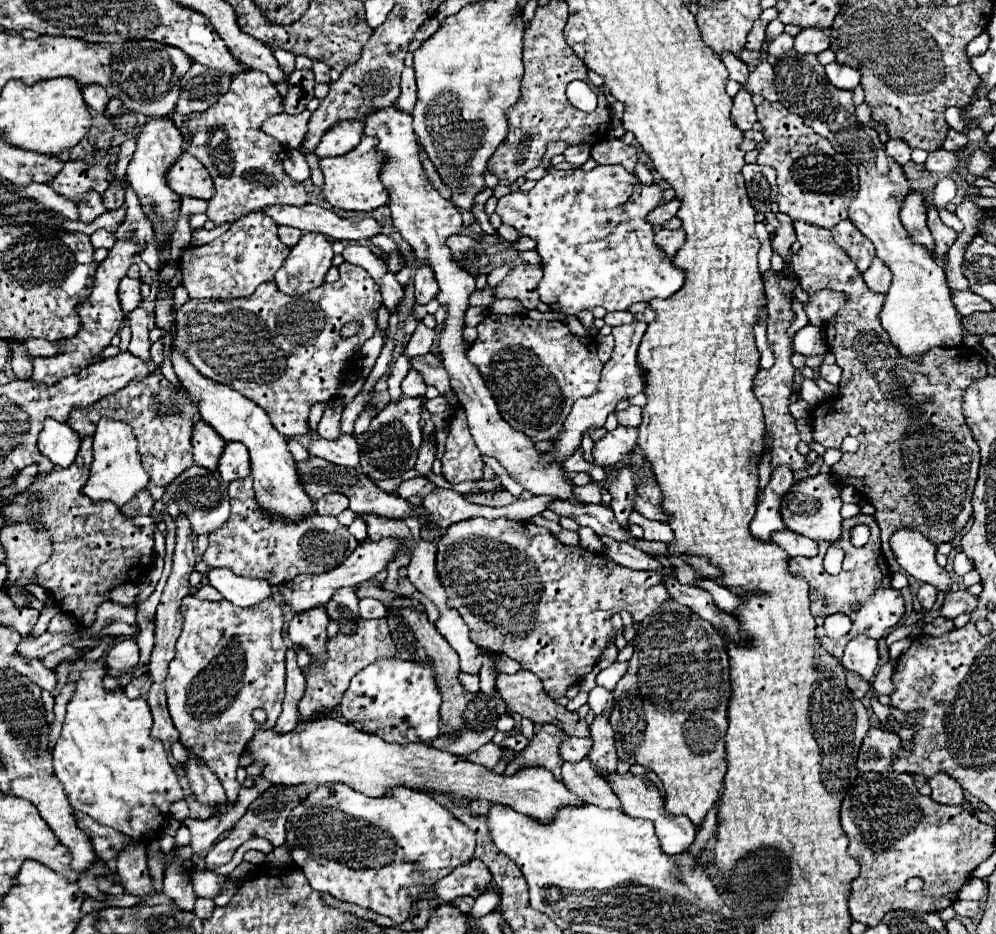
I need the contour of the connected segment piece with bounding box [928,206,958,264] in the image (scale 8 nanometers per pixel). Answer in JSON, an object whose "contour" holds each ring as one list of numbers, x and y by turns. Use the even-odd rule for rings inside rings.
{"contour":[[928,206,928,228,930,228,932,236,934,236,932,256,934,256,936,260,940,260,942,264,946,264,948,250,950,250,950,246,956,242,958,234,956,234,952,228,948,228,948,226,942,224,942,220,940,220,940,216,938,216,938,212,936,212,934,206]]}

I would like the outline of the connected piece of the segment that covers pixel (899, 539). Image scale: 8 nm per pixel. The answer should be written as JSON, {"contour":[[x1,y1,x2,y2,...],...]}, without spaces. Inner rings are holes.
{"contour":[[900,528,898,532,892,534,890,546,896,554,898,564,902,566,906,574,914,576,920,582,934,586,942,594,950,592,952,578,944,568,938,566,934,558,936,546,928,542,918,530]]}

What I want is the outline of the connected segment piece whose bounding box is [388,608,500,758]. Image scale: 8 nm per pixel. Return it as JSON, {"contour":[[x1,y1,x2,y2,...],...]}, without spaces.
{"contour":[[414,608,388,610,388,624,392,630,394,644,398,646,398,658,412,662,428,662,434,666,434,676,438,682,438,690,442,694,442,706,440,706,440,734,436,740,432,740,432,746,464,758,468,752,478,750,486,742,492,742,496,734,496,722,500,716,496,712,496,702,476,700,478,694,466,692,462,688,458,680,460,674,458,654,434,628,434,624,426,618,426,614,420,614]]}

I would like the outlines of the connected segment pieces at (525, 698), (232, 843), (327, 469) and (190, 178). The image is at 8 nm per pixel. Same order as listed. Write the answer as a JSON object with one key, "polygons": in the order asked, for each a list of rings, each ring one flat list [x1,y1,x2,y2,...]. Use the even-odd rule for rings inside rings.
{"polygons":[[[520,670,516,674,498,674,496,676,496,686,502,696,502,700,508,706,508,712,520,714,522,718,532,720,534,724,554,724,560,730,566,730,568,736,590,736,588,722,578,716,578,712,570,712,564,706,558,706,542,688,542,682,528,670]],[[270,786,264,794,260,794,246,810,246,814,236,822,236,826,230,830,230,834,220,840,216,846,210,848,210,852,206,854,206,868,208,870,214,870,216,866,222,866,226,862,232,860,232,854,250,838,254,836,260,836,260,838,266,838,270,840,274,846,284,846,286,842,286,832,284,832,284,824,286,824,286,818,290,816,290,812,302,802,302,798,294,792,294,788,288,788,288,786]],[[310,456,310,458,304,460,304,462,296,462,296,470,300,472,300,484,304,486,304,492,306,492,312,500,320,500,324,494,338,492,338,494,344,494,344,496,350,500,350,508,352,508,352,512,356,512,356,514,368,512,368,514,378,514,378,516,398,518,398,520,406,520,406,516,412,514,412,516,422,518,424,522,428,520,428,512,426,512,424,506,412,508,408,500,380,490,376,484,372,484,372,480,370,480,364,472,356,472,356,468,350,470,350,468,344,468,344,466,334,466,334,464,326,462,326,460,322,460,322,458]],[[184,152,182,158,168,170,168,184,176,194,190,198,212,198,212,178,208,170,192,158,192,154]]]}

